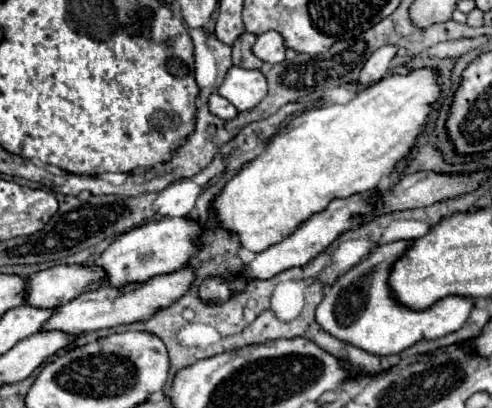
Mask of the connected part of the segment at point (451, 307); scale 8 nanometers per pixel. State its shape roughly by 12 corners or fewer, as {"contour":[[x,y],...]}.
{"contour":[[408,241],[380,245],[316,309],[332,337],[372,355],[458,331],[472,299],[398,305],[388,275]]}

